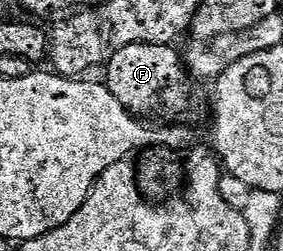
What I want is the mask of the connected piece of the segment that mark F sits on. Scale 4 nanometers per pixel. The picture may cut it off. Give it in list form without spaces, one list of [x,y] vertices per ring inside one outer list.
[[[128,44],[122,48],[112,49],[104,65],[106,68],[103,83],[134,118],[181,118],[184,112],[192,110],[195,84],[189,72],[186,71],[182,55],[175,49],[173,44]]]

